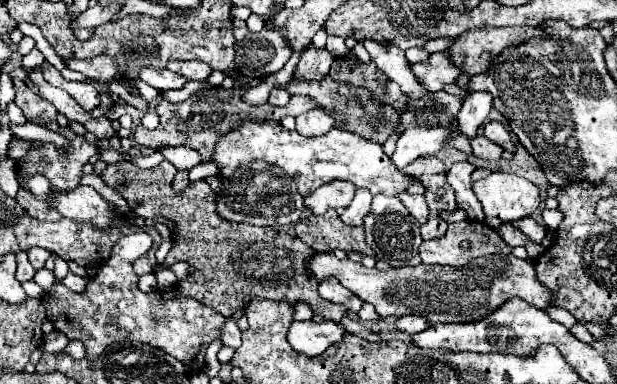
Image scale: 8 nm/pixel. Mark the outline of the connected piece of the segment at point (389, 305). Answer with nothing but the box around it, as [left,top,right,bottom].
[306,252,556,324]

